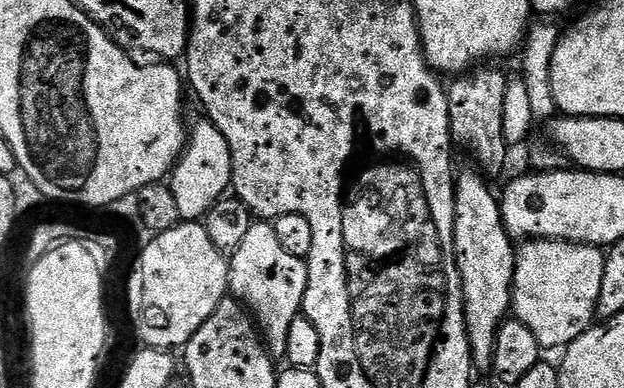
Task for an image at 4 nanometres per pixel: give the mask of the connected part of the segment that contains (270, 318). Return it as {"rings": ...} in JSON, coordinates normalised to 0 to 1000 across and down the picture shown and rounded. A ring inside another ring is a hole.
{"rings":[[[410,570],[397,590],[391,621],[385,621],[385,642],[367,660],[365,675],[373,768],[410,825],[434,918],[457,918],[462,838],[479,820],[494,735],[497,691],[492,670],[468,662],[468,652],[449,631],[449,611],[431,572]]]}

